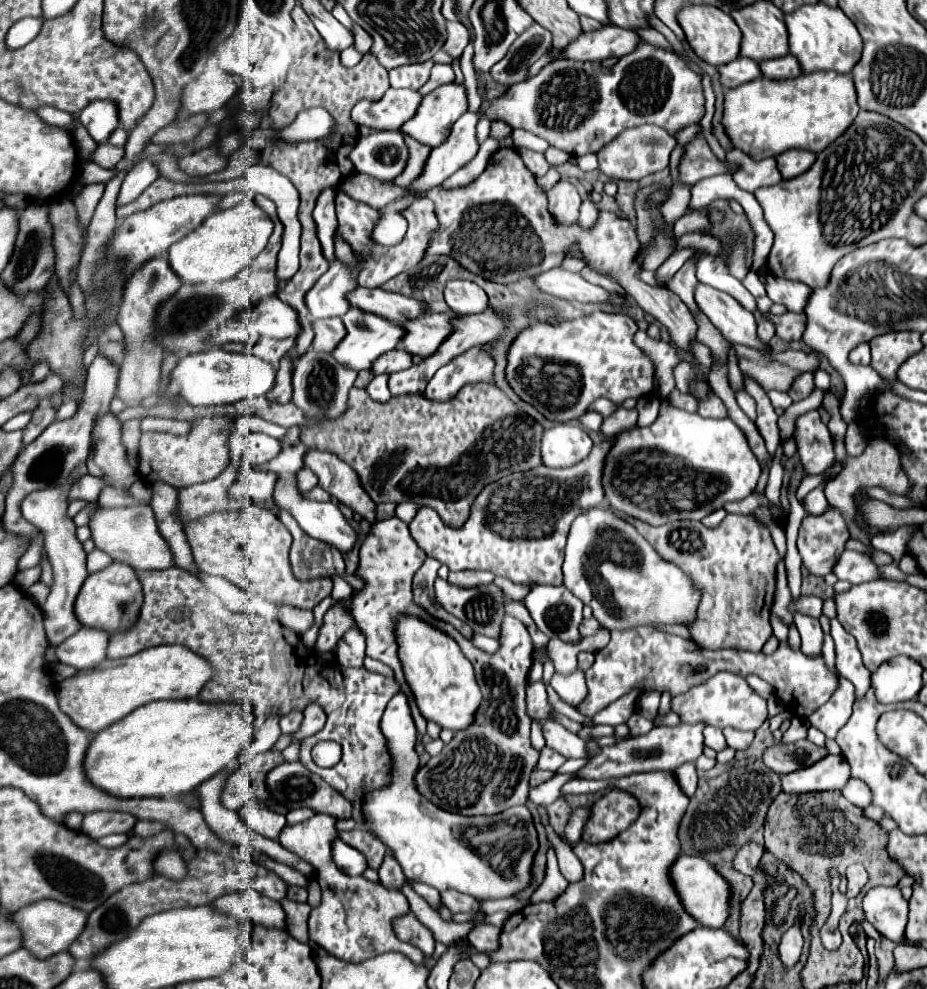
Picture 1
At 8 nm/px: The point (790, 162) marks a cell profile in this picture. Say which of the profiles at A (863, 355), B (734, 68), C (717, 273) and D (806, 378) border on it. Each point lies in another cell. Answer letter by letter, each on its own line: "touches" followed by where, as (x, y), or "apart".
A: apart
B: apart
C: apart
D: apart

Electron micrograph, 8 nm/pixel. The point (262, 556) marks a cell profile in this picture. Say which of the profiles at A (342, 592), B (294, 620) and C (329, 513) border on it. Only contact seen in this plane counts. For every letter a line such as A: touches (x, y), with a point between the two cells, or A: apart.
A: touches (332, 586)
B: touches (297, 606)
C: touches (273, 500)

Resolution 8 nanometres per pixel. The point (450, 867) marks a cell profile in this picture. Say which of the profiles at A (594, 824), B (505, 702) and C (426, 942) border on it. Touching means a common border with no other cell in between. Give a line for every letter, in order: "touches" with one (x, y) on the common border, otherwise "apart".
A: apart
B: touches (454, 811)
C: apart

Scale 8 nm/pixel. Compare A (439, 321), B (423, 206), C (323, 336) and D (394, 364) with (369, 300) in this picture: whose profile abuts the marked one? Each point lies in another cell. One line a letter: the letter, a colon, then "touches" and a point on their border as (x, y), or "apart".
A: touches (411, 318)
B: touches (368, 287)
C: apart
D: apart

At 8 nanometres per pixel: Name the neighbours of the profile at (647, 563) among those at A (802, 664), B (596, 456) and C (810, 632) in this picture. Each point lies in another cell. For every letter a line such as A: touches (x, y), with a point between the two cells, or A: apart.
A: touches (635, 627)
B: touches (567, 537)
C: apart

